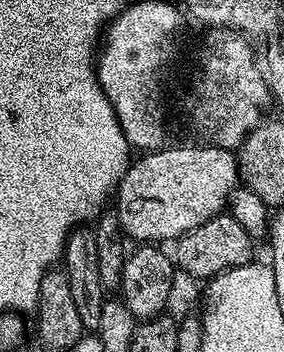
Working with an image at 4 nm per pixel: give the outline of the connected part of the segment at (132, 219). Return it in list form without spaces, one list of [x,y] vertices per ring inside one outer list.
[[[169,144],[162,149],[148,151],[125,171],[115,191],[115,211],[122,235],[126,239],[134,238],[134,243],[137,244],[166,244],[165,242],[169,241],[172,243],[187,232],[199,228],[199,224],[207,224],[207,220],[216,217],[228,207],[229,199],[239,186],[238,155],[227,148],[208,144],[196,145]]]

